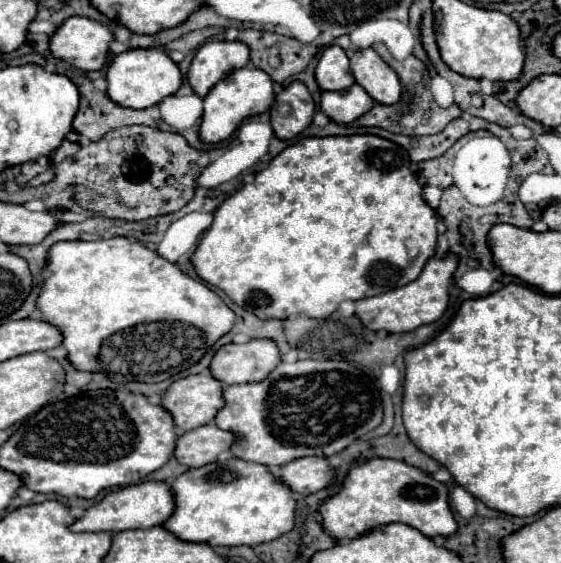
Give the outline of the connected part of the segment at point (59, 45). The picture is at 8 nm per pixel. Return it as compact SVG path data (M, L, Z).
M73 16L51 36L51 52L55 58L65 60L79 70L101 70L113 40L115 34L109 26L85 16Z

